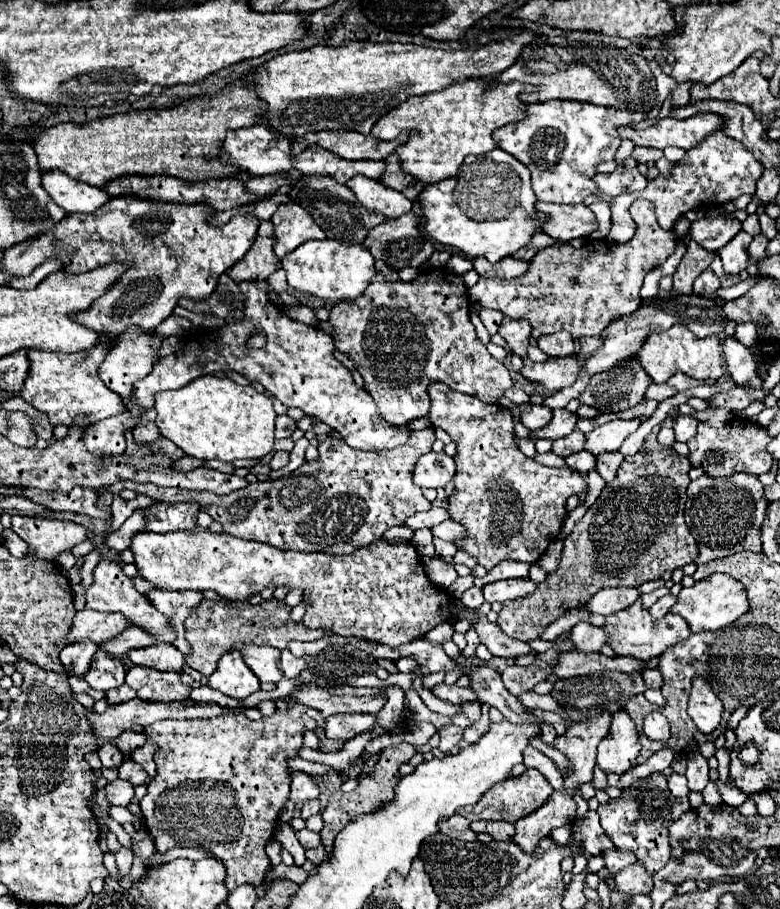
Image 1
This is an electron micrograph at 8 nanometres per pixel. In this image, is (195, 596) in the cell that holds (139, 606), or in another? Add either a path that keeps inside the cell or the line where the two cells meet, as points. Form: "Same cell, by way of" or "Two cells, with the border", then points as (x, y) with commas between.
Two cells, with the border (146, 595), (147, 599), (163, 615), (169, 617), (178, 631), (178, 639), (175, 639), (173, 646)

